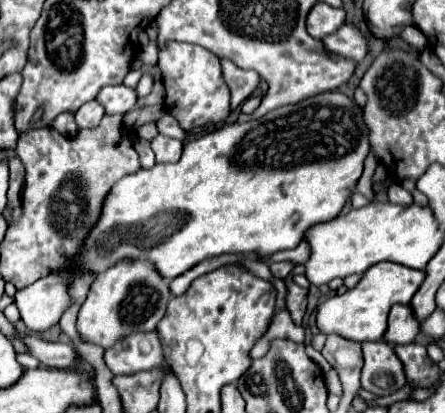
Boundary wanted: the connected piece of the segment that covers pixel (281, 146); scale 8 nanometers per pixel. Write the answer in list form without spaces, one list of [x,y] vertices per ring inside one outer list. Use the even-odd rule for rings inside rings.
[[[324,92],[324,94],[318,94],[318,96],[306,98],[298,104],[290,104],[290,106],[282,106],[278,110],[272,110],[272,112],[268,112],[262,118],[252,120],[252,122],[224,124],[222,128],[218,128],[218,130],[214,130],[214,132],[210,132],[202,138],[188,142],[184,146],[182,158],[176,164],[156,164],[154,168],[148,168],[148,170],[140,168],[136,174],[124,176],[122,180],[118,180],[114,184],[114,188],[110,190],[110,194],[104,200],[100,222],[94,226],[94,230],[86,238],[86,246],[84,246],[82,256],[78,258],[78,264],[82,268],[92,270],[92,272],[98,274],[98,272],[102,272],[104,268],[110,268],[112,264],[116,264],[122,258],[146,258],[146,260],[154,262],[156,270],[166,280],[172,280],[172,278],[180,276],[182,272],[190,270],[194,264],[202,262],[204,258],[218,256],[222,252],[242,252],[242,254],[244,252],[258,252],[258,256],[270,256],[272,252],[278,252],[278,250],[296,248],[300,244],[300,240],[304,238],[302,234],[304,234],[306,228],[310,228],[314,224],[320,224],[320,222],[330,222],[342,212],[344,204],[348,202],[350,194],[356,188],[356,182],[362,176],[364,160],[370,154],[370,144],[368,144],[370,134],[368,134],[368,128],[366,128],[366,122],[364,122],[362,114],[364,114],[364,110],[352,98],[348,98],[346,94],[342,94],[342,92]]]

